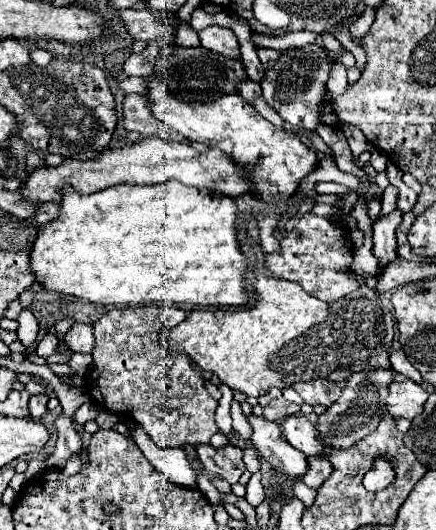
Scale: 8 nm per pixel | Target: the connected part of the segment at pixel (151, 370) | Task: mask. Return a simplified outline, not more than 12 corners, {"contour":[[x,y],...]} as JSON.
{"contour":[[182,308],[94,324],[86,392],[158,448],[208,444],[218,402],[160,338]]}

